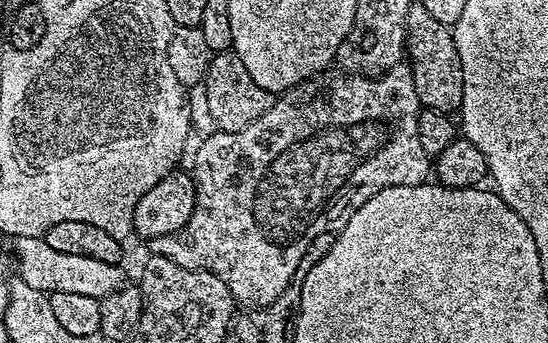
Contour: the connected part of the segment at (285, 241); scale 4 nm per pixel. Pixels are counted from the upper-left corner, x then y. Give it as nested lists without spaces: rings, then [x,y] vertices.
[[[407,62],[394,64],[387,72],[376,76],[365,76],[362,74],[348,74],[342,70],[324,71],[322,74],[316,74],[310,80],[303,80],[300,84],[295,84],[288,88],[272,103],[261,118],[249,122],[236,132],[215,131],[212,136],[204,136],[201,142],[201,148],[197,150],[195,159],[189,165],[189,171],[193,182],[195,183],[195,205],[193,214],[189,214],[189,222],[181,230],[173,234],[159,236],[156,240],[150,241],[149,248],[154,255],[165,256],[177,262],[177,266],[186,268],[202,268],[212,272],[225,286],[229,286],[231,295],[235,297],[236,305],[245,307],[247,310],[262,310],[280,299],[283,292],[291,284],[291,279],[300,271],[299,263],[303,260],[303,251],[307,248],[307,243],[326,226],[330,220],[335,220],[339,216],[339,207],[346,202],[350,196],[359,196],[366,198],[372,192],[379,191],[380,188],[389,186],[413,186],[422,184],[428,179],[432,171],[433,164],[427,155],[427,151],[421,146],[421,138],[417,138],[417,118],[421,111],[421,105],[417,98],[417,90],[413,82],[411,65]]]

